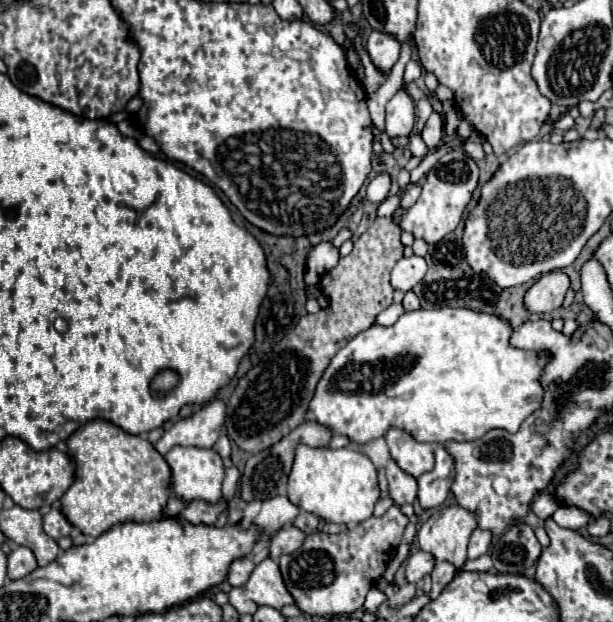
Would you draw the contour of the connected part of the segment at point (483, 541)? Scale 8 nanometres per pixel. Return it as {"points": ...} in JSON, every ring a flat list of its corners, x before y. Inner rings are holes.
{"points":[[474,529,472,537,470,537,470,545,468,545,468,557,470,559,478,559,480,555,484,555,490,547,490,541,492,541,492,535,488,531,482,531,482,529]]}

